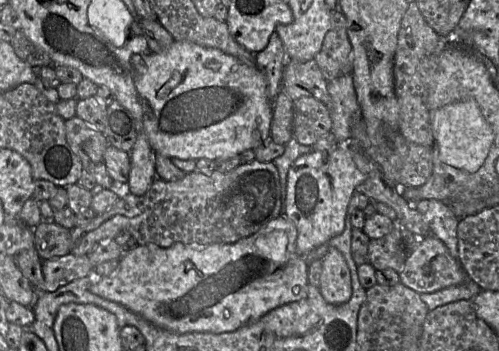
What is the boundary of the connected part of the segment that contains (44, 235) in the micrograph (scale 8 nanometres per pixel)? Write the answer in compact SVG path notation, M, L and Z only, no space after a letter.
M45 221L34 229L34 247L43 260L62 257L71 251L71 230Z

